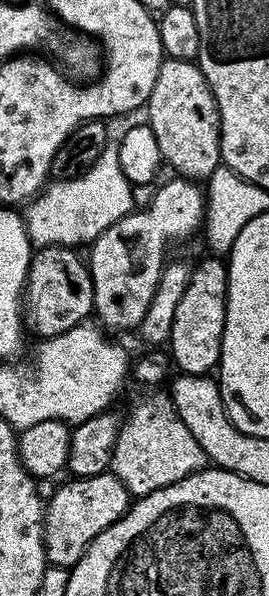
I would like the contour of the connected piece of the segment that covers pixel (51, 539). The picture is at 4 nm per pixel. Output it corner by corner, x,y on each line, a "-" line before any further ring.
112,471
94,476
69,478
66,484
61,484
54,490
53,497
48,497
45,506
43,538
45,539
46,561
52,567
54,564
55,567
62,568
62,570
74,568
79,562
79,558
83,558
87,546
91,546
91,542
95,542
95,538
99,538
99,534
103,534
103,530
107,530
107,526
119,522
119,518
125,516
125,511
129,509
130,503
131,497
127,486
123,486
123,482
119,482
119,478
113,475

